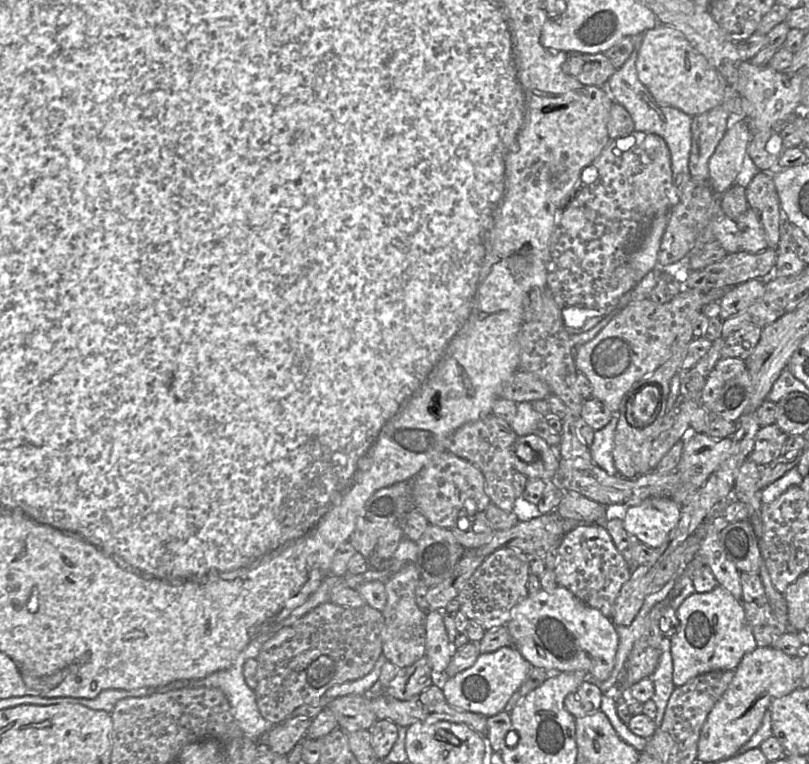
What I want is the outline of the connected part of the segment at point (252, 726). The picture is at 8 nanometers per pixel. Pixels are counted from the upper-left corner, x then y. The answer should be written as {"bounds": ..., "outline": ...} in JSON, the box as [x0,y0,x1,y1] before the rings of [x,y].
{"bounds":[182,633,274,742],"outline":[[[265,633],[254,638],[239,653],[234,663],[227,669],[216,671],[202,679],[182,679],[190,680],[190,686],[193,688],[207,687],[220,689],[227,697],[231,713],[243,734],[254,742],[259,742],[261,737],[264,736],[274,726],[274,724],[265,720],[259,712],[256,702],[256,694],[245,682],[243,667],[246,660],[256,658],[258,656],[263,644],[271,638],[271,635],[272,633]]]}

